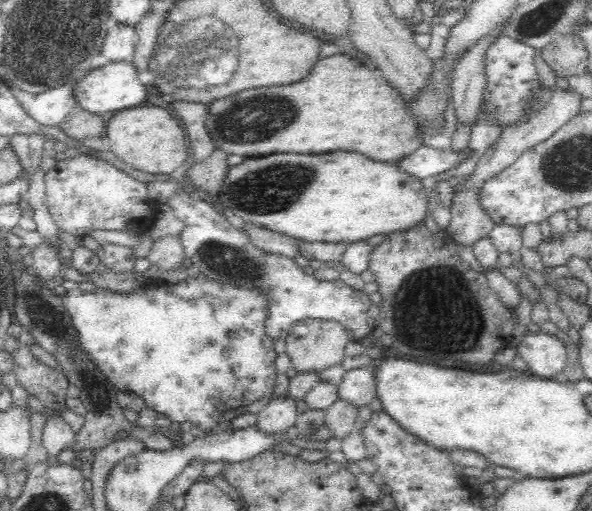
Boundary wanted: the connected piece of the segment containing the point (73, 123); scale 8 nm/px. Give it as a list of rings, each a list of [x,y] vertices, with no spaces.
[[[76,108],[59,124],[64,133],[76,140],[98,136],[105,129],[107,116],[98,115],[93,111]]]

